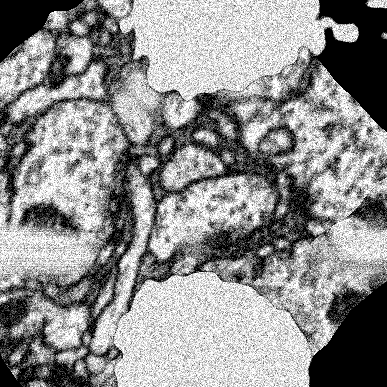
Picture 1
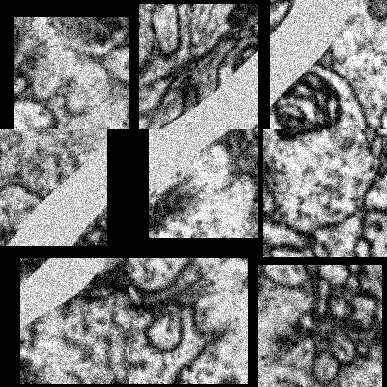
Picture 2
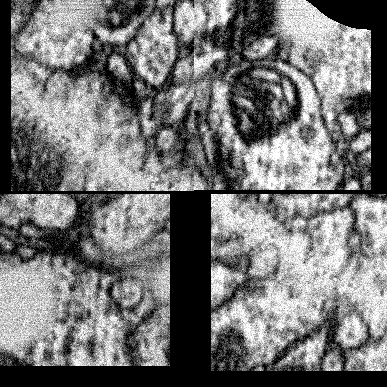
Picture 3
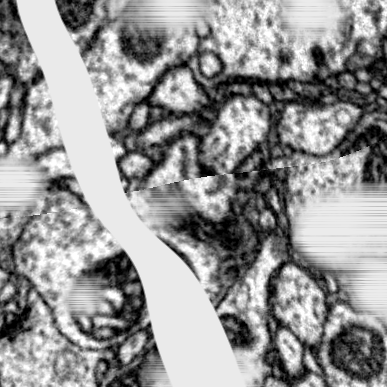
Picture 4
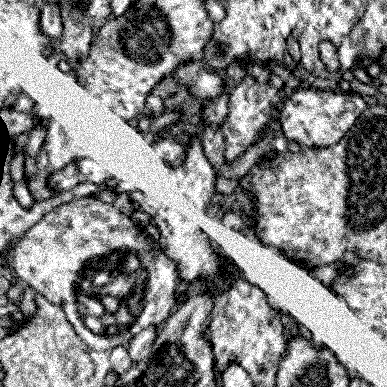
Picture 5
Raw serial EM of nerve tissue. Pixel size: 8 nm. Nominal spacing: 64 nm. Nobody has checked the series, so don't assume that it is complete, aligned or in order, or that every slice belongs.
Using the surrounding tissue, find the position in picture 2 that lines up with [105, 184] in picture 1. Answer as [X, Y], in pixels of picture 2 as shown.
[280, 173]

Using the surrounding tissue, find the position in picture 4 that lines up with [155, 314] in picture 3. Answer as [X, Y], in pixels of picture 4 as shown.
[181, 53]

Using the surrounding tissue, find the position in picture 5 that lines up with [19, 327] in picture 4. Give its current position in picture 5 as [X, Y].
[28, 326]

